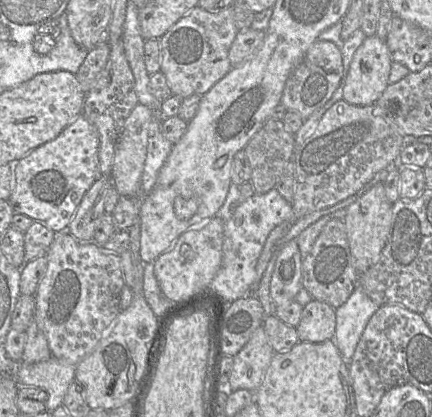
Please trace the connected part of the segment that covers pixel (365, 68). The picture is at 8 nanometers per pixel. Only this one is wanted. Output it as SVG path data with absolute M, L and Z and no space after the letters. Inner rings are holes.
M366 37L351 60L343 100L355 106L375 104L390 84L392 62L385 40Z

